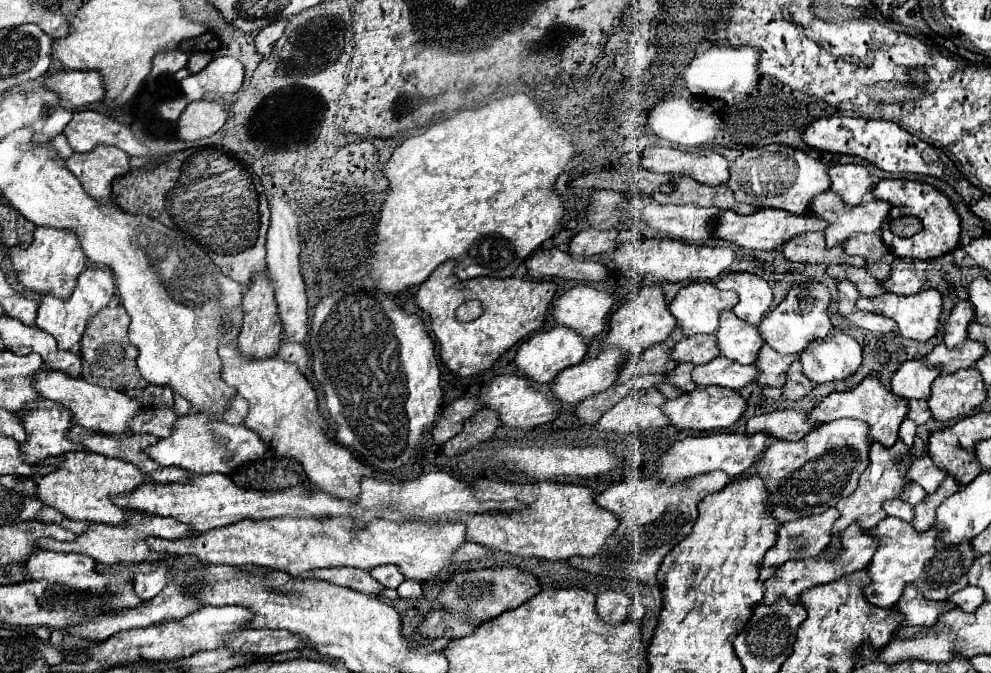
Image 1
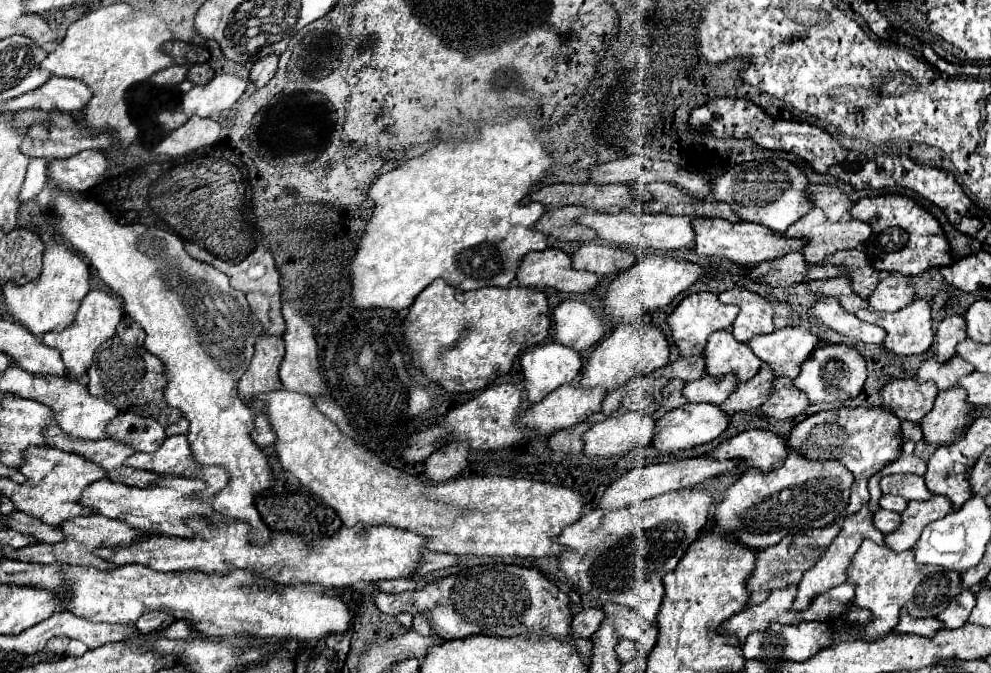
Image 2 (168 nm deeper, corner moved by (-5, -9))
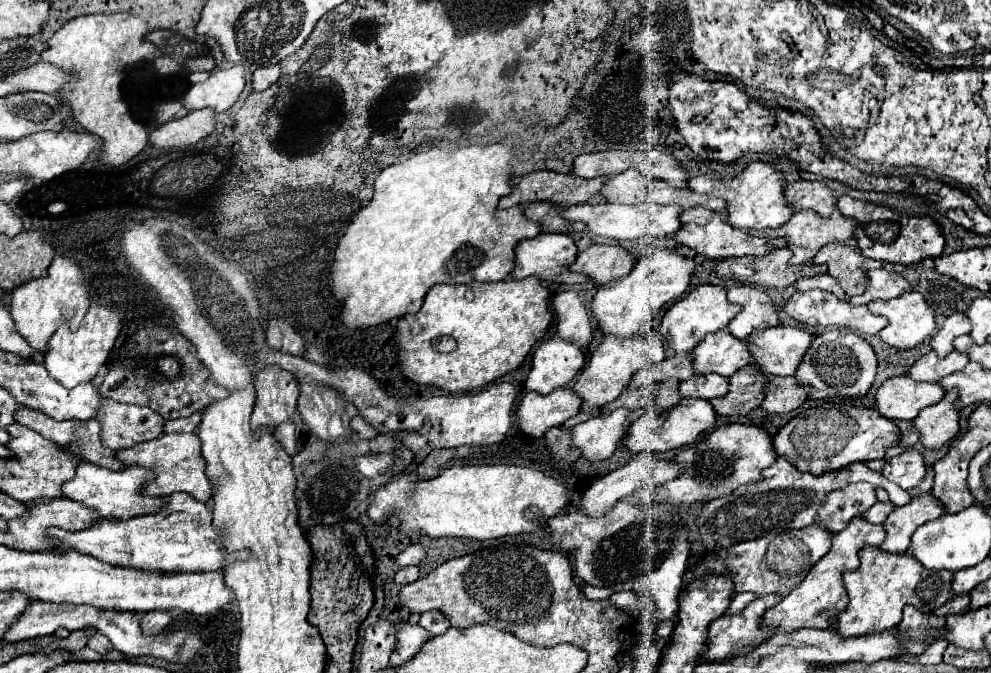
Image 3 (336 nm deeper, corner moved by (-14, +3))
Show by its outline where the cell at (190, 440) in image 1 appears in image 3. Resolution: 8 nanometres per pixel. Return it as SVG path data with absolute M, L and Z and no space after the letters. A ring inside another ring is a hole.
M162 433L158 439L122 449L116 455L126 465L140 465L156 473L154 483L146 487L148 495L170 495L176 491L186 491L202 503L208 503L212 499L214 487L212 481L204 475L204 457L200 453L200 443L196 433Z

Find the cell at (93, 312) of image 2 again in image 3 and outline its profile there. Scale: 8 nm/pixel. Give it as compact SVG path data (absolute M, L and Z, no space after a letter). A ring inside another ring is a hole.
M92 303L88 313L82 319L82 325L72 331L68 325L60 325L58 331L48 341L48 353L44 357L44 367L48 369L50 377L62 383L64 387L76 387L78 383L92 381L94 375L100 371L100 367L106 363L110 349L114 347L114 341L120 333L122 319L116 311L112 311L106 305Z

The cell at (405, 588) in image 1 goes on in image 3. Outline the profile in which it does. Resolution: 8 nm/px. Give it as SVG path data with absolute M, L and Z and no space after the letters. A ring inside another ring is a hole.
M426 611L420 615L420 625L430 633L430 635L440 635L450 627L450 621L440 613L440 611Z

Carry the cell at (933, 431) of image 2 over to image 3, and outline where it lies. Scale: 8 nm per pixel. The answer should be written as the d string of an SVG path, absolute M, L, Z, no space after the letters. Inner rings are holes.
M950 391L944 399L932 407L926 407L914 419L916 429L922 435L922 445L926 449L940 449L944 443L952 441L960 431L960 411L954 407L958 393Z

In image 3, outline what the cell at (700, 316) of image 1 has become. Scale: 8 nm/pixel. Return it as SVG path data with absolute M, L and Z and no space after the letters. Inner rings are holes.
M698 285L684 299L676 301L664 315L660 331L666 337L668 345L678 353L690 353L708 333L724 329L736 315L740 305L734 305L726 297L726 289L718 285Z

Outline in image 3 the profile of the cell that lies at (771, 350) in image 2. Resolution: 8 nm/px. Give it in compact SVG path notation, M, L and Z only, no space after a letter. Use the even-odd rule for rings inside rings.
M776 325L770 329L754 331L750 337L750 353L754 365L766 375L794 375L806 349L812 345L814 335L800 327Z

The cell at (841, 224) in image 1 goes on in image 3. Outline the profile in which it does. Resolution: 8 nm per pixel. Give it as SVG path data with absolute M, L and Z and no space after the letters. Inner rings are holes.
M798 211L794 213L794 217L786 223L786 225L780 225L778 229L766 229L766 231L750 231L752 235L756 237L786 237L788 239L788 247L794 251L794 257L792 257L792 263L794 265L802 265L806 261L812 261L812 257L830 241L838 241L838 243L844 243L844 241L850 241L854 237L854 229L858 227L858 223L850 217L842 217L842 213L834 211L830 217L818 217L818 213L814 211Z

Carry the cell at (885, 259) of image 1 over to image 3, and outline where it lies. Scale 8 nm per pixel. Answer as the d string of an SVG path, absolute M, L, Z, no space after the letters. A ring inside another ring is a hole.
M854 241L824 245L814 257L814 263L826 263L828 273L840 281L848 297L860 295L866 289L864 257Z

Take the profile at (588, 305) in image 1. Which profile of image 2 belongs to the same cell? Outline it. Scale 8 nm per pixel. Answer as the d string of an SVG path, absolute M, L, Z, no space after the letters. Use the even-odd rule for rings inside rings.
M567 299L553 311L555 341L575 349L577 353L593 347L603 339L605 327L599 315L585 303Z

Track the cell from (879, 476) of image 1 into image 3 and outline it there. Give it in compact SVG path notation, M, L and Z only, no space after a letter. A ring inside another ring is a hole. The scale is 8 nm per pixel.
M856 517L848 523L846 529L838 531L832 537L832 547L826 557L822 557L804 577L800 585L796 585L788 597L784 597L778 605L766 611L764 621L766 625L774 625L776 633L790 633L802 627L818 627L824 629L830 625L830 619L836 617L848 605L848 595L842 585L842 573L848 569L858 567L858 551L866 545L880 545L886 537L882 525L872 525L864 517Z

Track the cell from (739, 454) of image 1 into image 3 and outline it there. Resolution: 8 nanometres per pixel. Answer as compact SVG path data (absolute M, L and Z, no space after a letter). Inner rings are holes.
M638 453L634 455L626 465L610 471L608 475L596 479L588 489L586 493L582 495L582 501L580 501L580 511L588 513L588 515L594 515L594 517L600 517L604 511L612 509L618 499L634 493L636 489L644 487L644 485L650 485L650 487L656 487L656 485L662 485L670 479L676 479L678 473L682 473L682 465L672 461L672 459L660 459L656 455L648 455L648 453Z

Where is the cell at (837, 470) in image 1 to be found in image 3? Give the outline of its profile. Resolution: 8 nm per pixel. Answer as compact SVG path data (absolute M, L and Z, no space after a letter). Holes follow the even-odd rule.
M778 457L776 463L766 469L764 479L742 485L742 487L734 489L730 495L708 501L702 507L702 511L696 519L696 525L698 525L700 537L702 537L704 549L706 551L722 549L722 547L736 545L740 541L764 537L768 533L780 533L780 531L786 531L786 529L808 527L810 523L816 521L818 509L824 503L828 493L844 489L846 485L858 483L858 481L868 481L874 487L885 489L890 501L896 507L900 507L900 505L904 505L911 500L908 491L890 483L886 477L882 477L882 473L876 473L876 471L868 469L864 463L854 463L854 465L848 465L846 469L838 469L834 473L812 475L812 473L798 471L790 461L786 461L786 457Z

